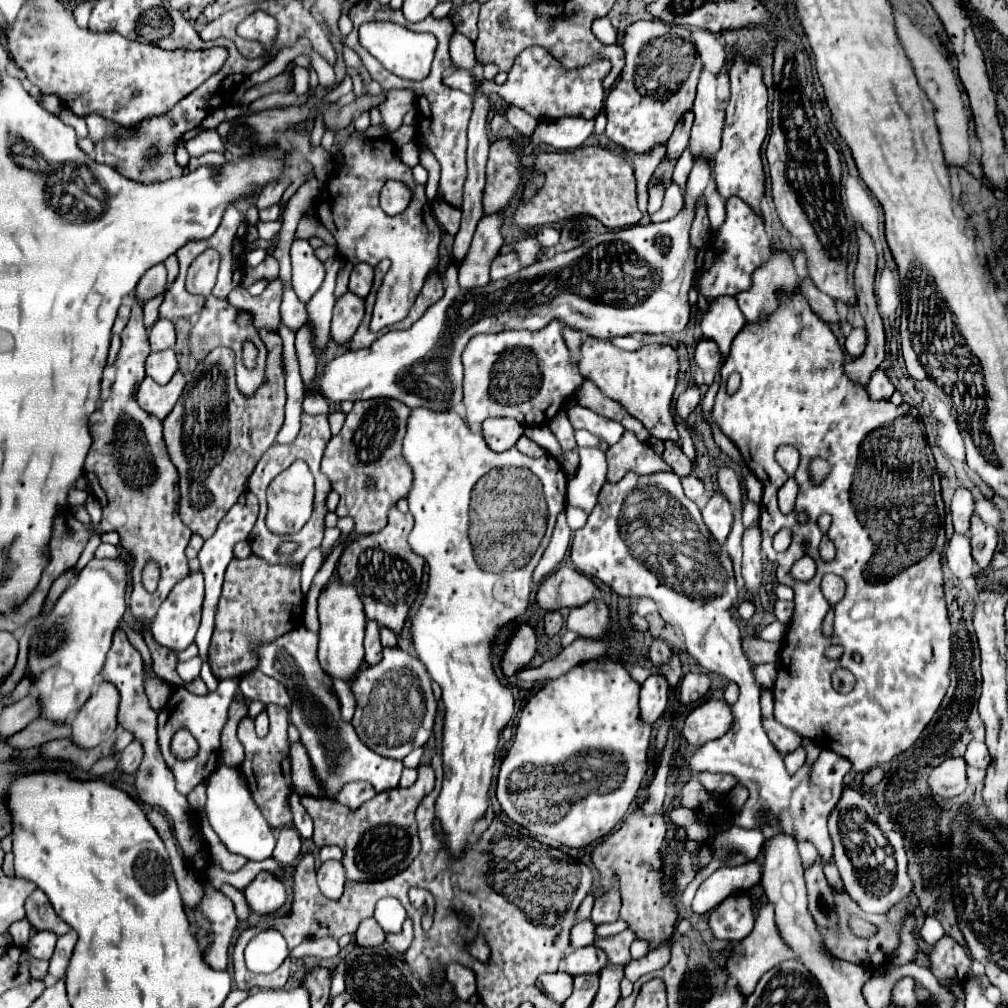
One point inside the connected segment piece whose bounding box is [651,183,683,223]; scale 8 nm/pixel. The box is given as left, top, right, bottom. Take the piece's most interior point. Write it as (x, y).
(673, 203)

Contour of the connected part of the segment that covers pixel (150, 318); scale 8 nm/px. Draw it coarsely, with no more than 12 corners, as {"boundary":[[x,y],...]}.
{"boundary":[[163,293],[145,303],[145,325],[155,325]]}

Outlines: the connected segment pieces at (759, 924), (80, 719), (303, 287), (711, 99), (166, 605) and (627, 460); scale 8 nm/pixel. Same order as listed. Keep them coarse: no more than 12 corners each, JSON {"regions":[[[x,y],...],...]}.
{"regions":[[[761,903],[753,931],[725,969],[743,995],[775,965],[795,959],[773,905]],[[99,683],[71,721],[73,743],[93,749],[113,739],[117,689]],[[305,239],[291,245],[293,289],[299,301],[319,291],[325,267]],[[701,73],[693,103],[689,149],[713,163],[725,113],[717,77]],[[190,572],[161,603],[151,633],[181,651],[193,643],[205,597]],[[633,433],[607,451],[607,481],[671,471]]]}

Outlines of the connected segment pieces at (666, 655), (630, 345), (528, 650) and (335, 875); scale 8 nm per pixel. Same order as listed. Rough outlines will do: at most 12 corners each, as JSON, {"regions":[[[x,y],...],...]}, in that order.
{"regions":[[[653,639],[649,659],[655,667],[671,659],[661,639]],[[613,337],[611,343],[617,349],[635,351],[641,341],[635,337]],[[531,625],[513,627],[501,673],[513,677],[537,651]],[[341,861],[317,869],[317,885],[329,899],[339,899],[345,887]]]}

